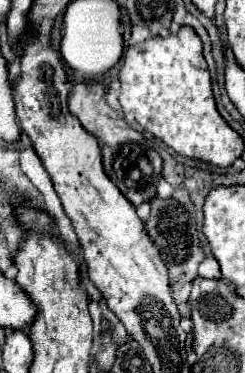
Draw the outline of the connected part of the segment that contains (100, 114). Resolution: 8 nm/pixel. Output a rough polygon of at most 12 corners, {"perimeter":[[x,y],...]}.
{"perimeter":[[76,83],[70,113],[102,149],[104,171],[132,205],[156,195],[160,155],[104,99]]}

